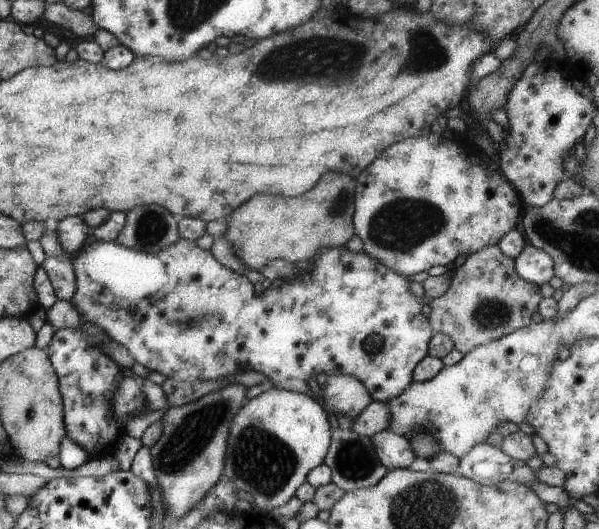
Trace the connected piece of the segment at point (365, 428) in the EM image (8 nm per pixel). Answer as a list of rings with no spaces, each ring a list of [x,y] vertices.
[[[373,400],[352,420],[348,417],[336,418],[339,428],[368,437],[385,429],[389,424],[389,419],[390,414],[384,403]]]

